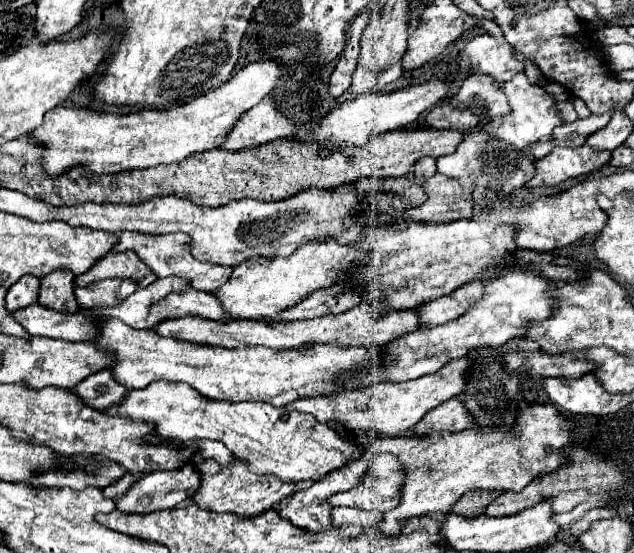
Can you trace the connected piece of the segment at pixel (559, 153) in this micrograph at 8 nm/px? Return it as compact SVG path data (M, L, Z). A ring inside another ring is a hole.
M588 144L580 148L554 148L548 156L536 162L536 176L530 180L530 186L558 186L568 178L598 172L610 162L610 158L610 152L594 150Z

